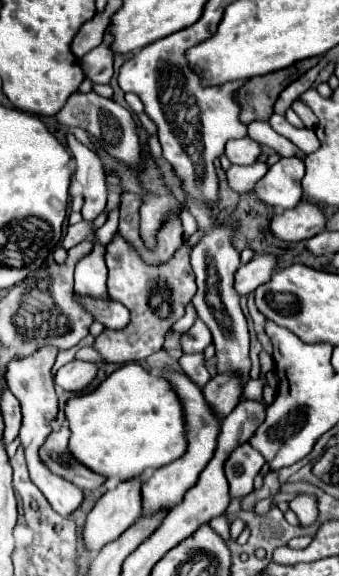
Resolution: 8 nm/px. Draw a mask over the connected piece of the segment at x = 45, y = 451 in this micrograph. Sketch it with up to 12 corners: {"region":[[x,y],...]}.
{"region":[[61,425],[39,449],[43,465],[81,489],[103,485],[69,455],[69,429]]}

